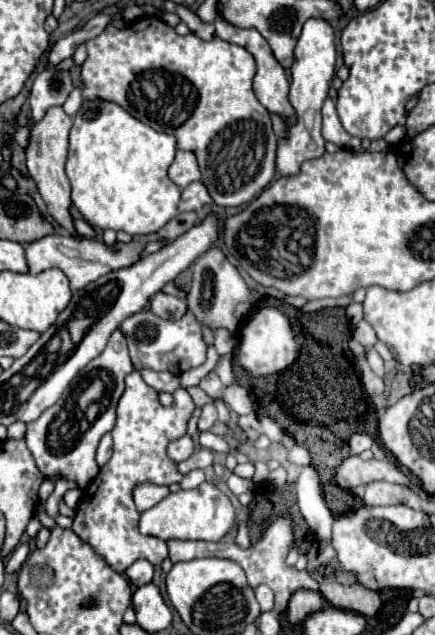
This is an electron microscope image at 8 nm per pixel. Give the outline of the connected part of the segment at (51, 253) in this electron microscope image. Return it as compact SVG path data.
M57 234L41 238L39 242L31 242L25 246L31 274L39 274L49 268L61 268L65 272L65 276L69 278L71 290L81 290L83 286L87 286L89 282L95 282L97 278L105 276L107 272L133 266L143 256L143 250L145 250L145 242L141 242L139 238L133 238L129 244L117 242L117 246L111 248L103 240L97 240L97 238L57 236Z

